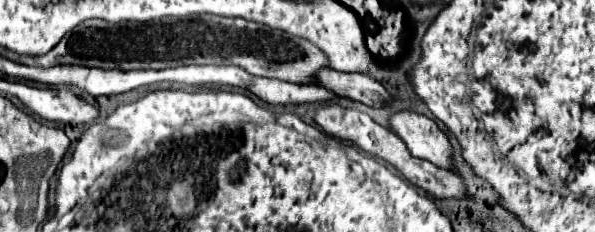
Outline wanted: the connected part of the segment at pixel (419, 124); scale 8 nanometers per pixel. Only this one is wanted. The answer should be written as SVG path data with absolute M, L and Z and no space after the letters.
M395 112L389 122L393 132L401 136L413 156L429 160L439 168L453 170L451 142L431 118L415 112Z

